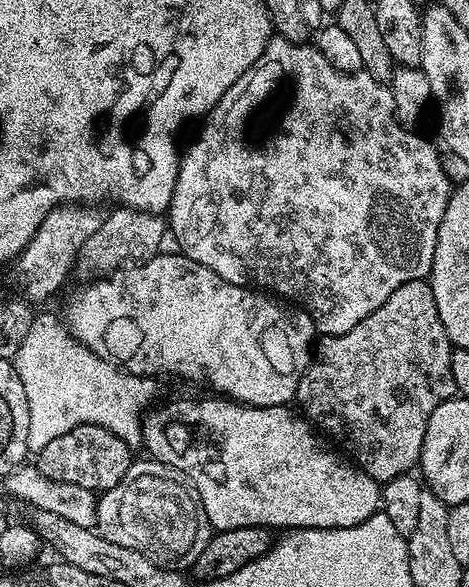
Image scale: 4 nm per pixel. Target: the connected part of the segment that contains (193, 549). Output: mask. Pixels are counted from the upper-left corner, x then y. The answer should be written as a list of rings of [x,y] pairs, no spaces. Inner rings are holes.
[[[144,457],[141,463],[134,461],[126,469],[126,477],[97,498],[95,530],[106,541],[126,545],[126,549],[138,549],[154,565],[175,571],[191,568],[214,534],[204,506],[184,476],[151,457]]]

